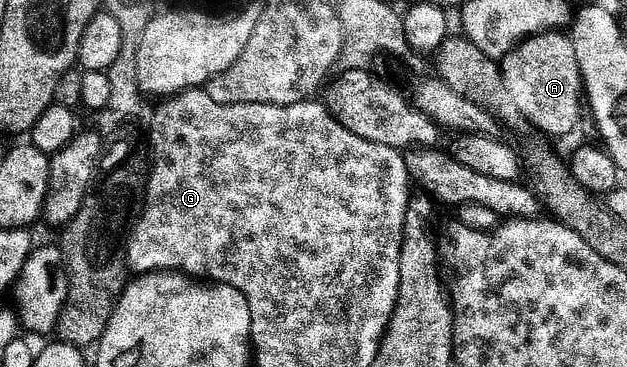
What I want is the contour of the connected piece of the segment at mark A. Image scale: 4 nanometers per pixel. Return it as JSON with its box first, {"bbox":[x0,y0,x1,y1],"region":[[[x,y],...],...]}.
{"bbox":[504,33,584,135],"region":[[[543,33],[532,37],[521,47],[505,56],[504,67],[506,84],[514,94],[514,100],[522,111],[522,116],[527,124],[539,127],[541,134],[570,135],[578,127],[578,122],[584,115],[584,82],[581,61],[578,59],[578,50],[574,47],[574,40],[566,33]]]}

